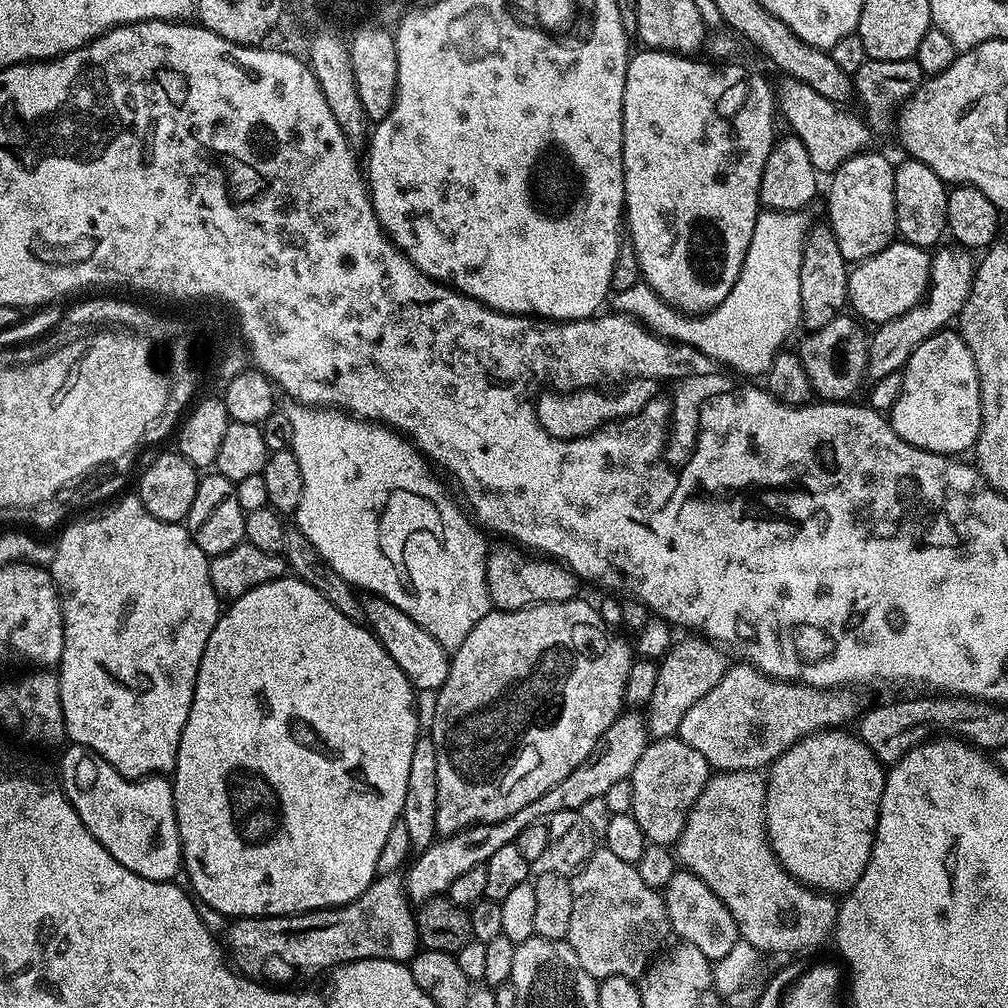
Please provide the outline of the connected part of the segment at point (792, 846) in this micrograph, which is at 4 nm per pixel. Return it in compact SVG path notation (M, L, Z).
M825 730L814 732L810 736L804 736L797 744L790 746L783 754L770 765L766 772L766 806L764 807L764 829L768 832L768 845L774 850L781 866L787 870L792 877L805 884L807 888L814 888L817 892L829 894L847 894L852 891L853 886L862 878L866 866L872 857L872 847L876 841L876 823L880 813L880 799L884 789L884 778L886 775L885 765L880 763L876 755L865 746L860 737L848 730Z

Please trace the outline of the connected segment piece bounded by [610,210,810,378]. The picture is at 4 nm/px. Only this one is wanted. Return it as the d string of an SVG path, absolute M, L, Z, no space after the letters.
M767 210L761 211L760 215L756 217L754 222L754 238L750 238L750 246L746 250L746 258L744 259L744 265L742 270L738 274L738 278L734 282L734 286L730 290L730 294L726 294L726 298L719 304L717 308L712 309L711 312L705 312L703 314L685 314L677 312L674 306L670 306L667 302L661 298L648 284L639 283L634 286L629 286L627 290L618 290L612 292L610 296L610 305L612 304L611 311L621 316L633 316L636 321L644 327L651 330L655 336L660 336L664 340L675 340L678 344L685 344L690 346L694 350L698 350L702 354L706 354L711 360L718 361L719 364L723 364L725 368L731 370L733 373L739 374L744 378L756 378L752 376L763 377L772 365L772 357L777 352L781 351L785 347L784 339L791 334L797 327L801 327L802 321L800 318L800 307L802 306L802 294L798 294L798 282L800 281L800 267L802 266L802 250L804 249L804 243L808 237L808 229L810 227L810 220L807 220L807 215L804 212L770 212Z

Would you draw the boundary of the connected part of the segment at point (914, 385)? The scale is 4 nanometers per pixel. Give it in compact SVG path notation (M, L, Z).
M959 331L936 332L908 355L902 369L902 390L890 409L894 434L910 446L955 457L975 449L982 426L978 370Z

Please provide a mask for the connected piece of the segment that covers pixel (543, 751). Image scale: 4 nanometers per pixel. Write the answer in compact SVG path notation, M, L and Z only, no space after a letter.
M583 598L566 602L550 602L549 604L531 604L528 608L519 608L513 612L493 610L466 634L466 642L458 646L450 656L450 670L446 674L446 682L435 693L436 705L432 708L432 729L430 735L438 750L438 802L436 803L436 831L440 834L460 832L474 824L493 824L502 822L510 814L518 814L522 806L530 806L534 798L542 798L550 786L558 786L574 766L578 766L588 757L590 750L606 734L606 726L610 726L625 707L624 691L626 678L630 674L630 666L634 663L632 648L620 636L615 636L604 625L600 612Z

